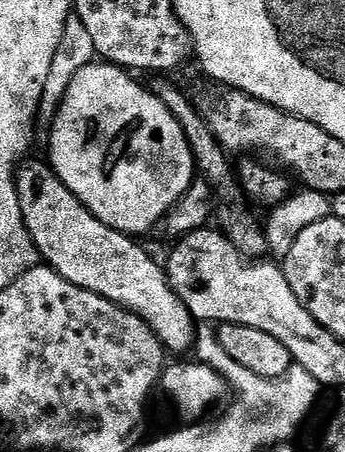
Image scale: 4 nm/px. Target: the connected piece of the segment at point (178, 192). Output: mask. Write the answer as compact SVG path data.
M94 63L83 67L75 75L75 79L69 84L69 89L65 93L65 98L61 101L61 107L57 111L56 117L51 122L53 128L53 158L51 164L53 172L57 174L63 184L79 198L92 213L97 216L104 225L110 225L112 229L118 229L120 233L130 235L141 235L145 233L153 224L160 222L162 218L180 200L189 186L195 180L195 166L192 149L184 135L184 129L175 119L175 115L167 109L159 97L156 97L148 87L137 82L132 72L126 71L119 65L110 65L108 63Z

